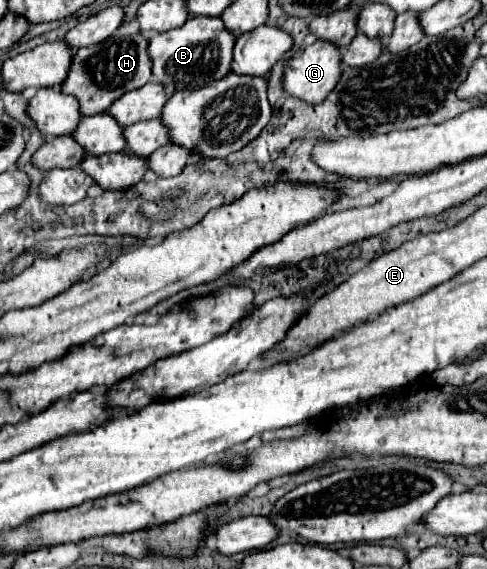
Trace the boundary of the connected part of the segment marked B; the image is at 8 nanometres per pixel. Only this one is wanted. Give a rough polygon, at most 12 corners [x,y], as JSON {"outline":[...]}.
{"outline":[[190,16],[150,38],[152,74],[168,92],[230,72],[234,32]]}

